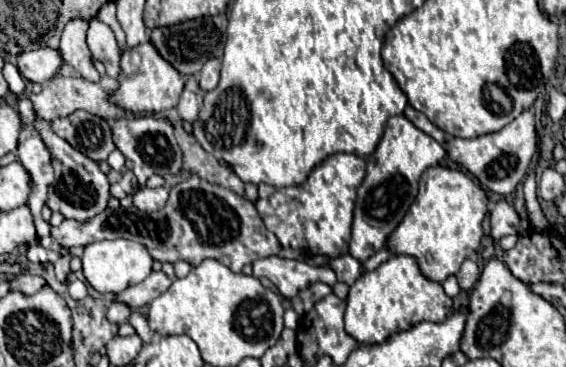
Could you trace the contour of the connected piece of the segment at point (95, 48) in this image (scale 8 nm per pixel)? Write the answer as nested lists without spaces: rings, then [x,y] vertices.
[[[92,18],[88,22],[88,48],[96,60],[106,68],[106,74],[116,78],[120,74],[120,48],[112,30],[100,20]]]

